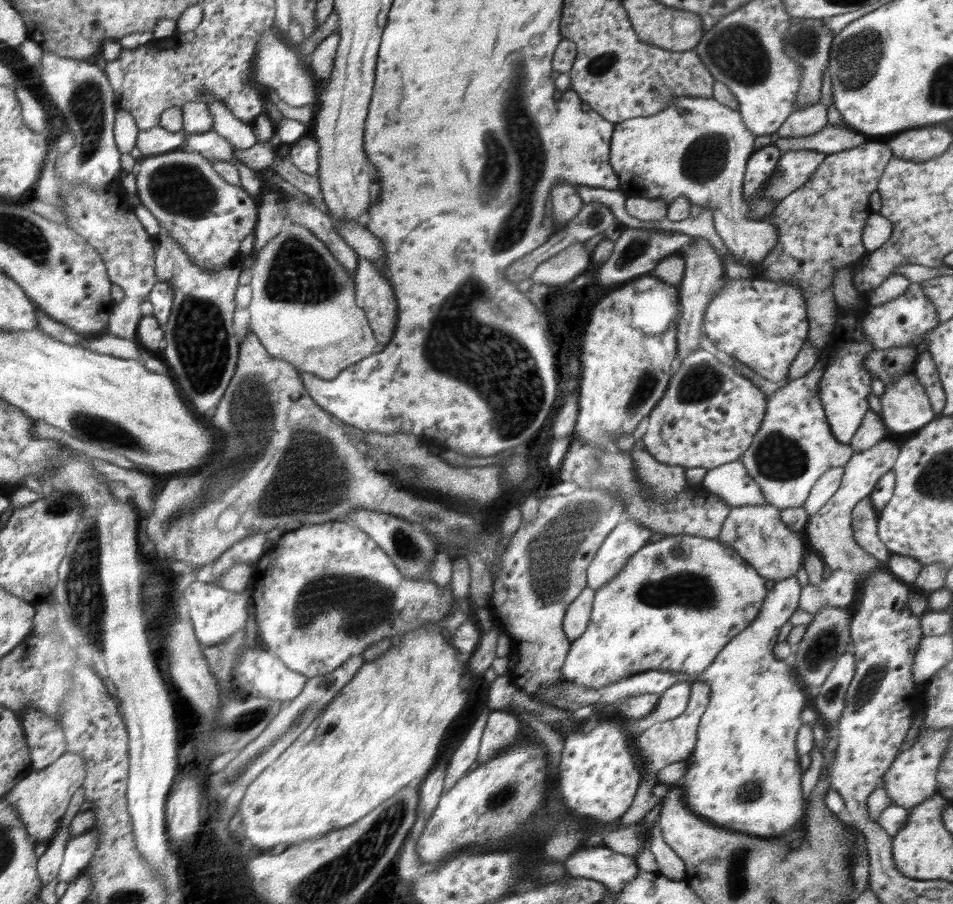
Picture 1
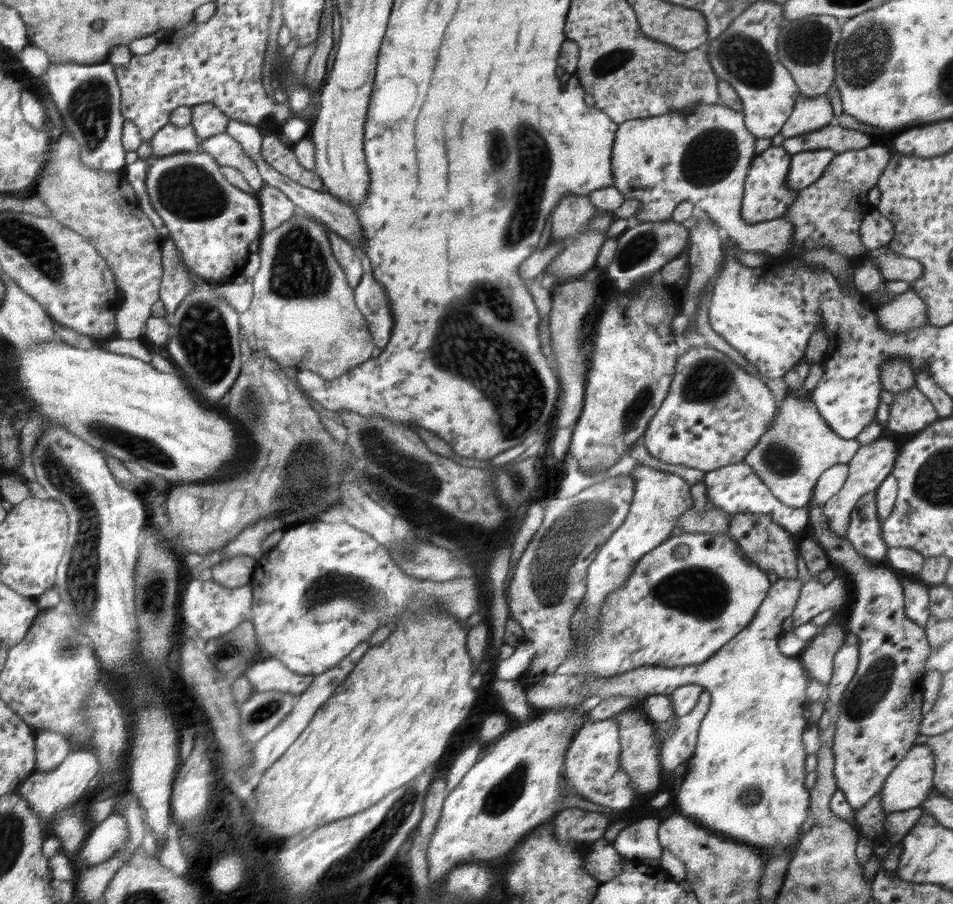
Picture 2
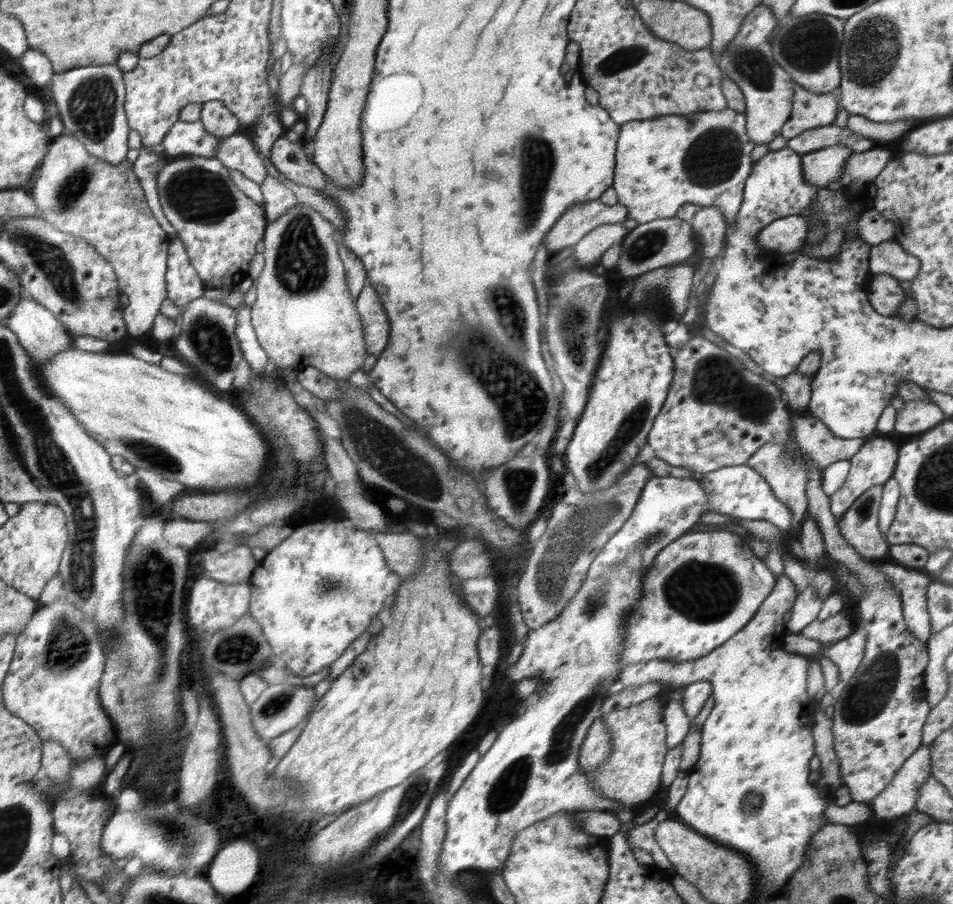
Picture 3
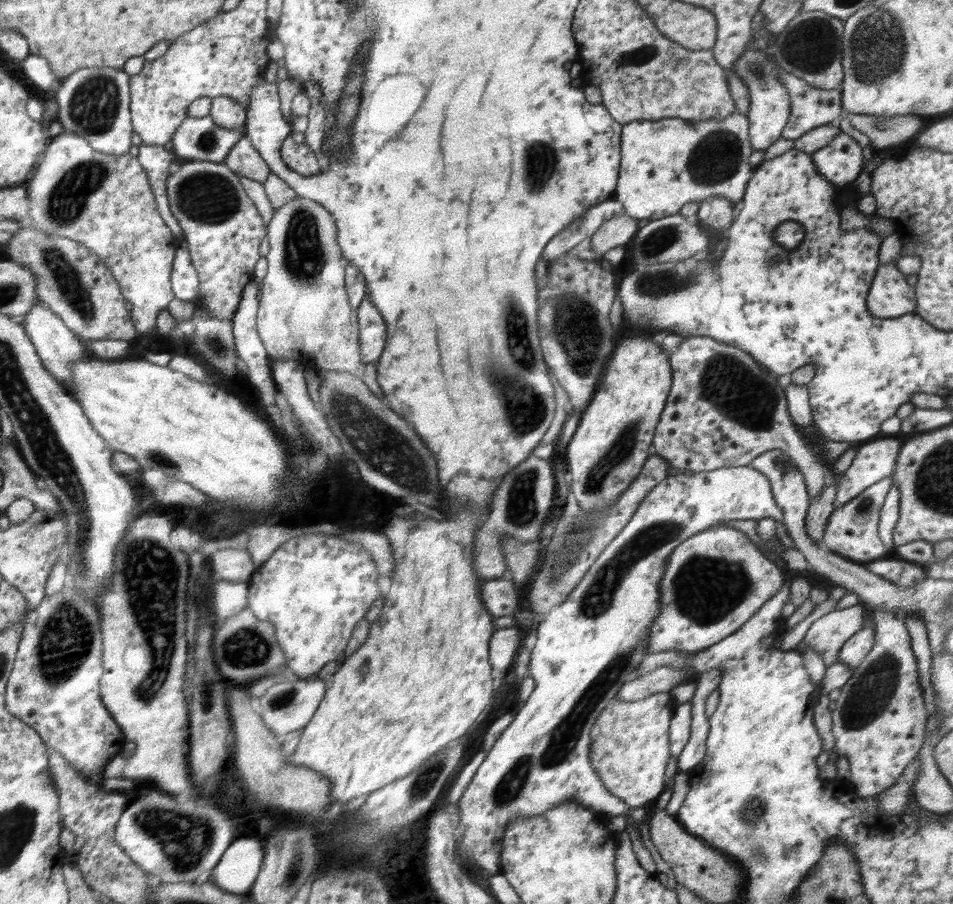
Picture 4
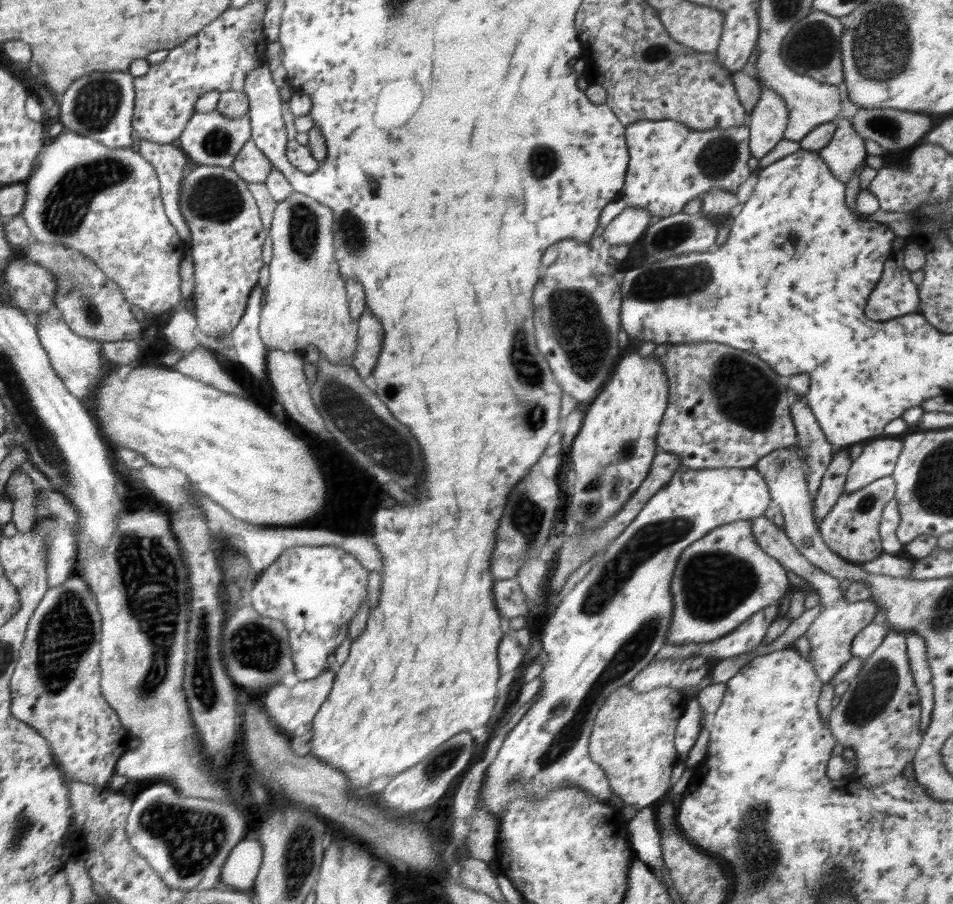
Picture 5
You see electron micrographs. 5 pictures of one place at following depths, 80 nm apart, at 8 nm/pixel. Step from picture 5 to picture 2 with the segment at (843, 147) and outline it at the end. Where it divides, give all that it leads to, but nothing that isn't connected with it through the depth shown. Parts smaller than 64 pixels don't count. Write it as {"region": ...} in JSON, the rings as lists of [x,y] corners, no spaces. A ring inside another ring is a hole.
{"region":[[[833,150],[797,152],[791,156],[788,174],[785,180],[790,190],[800,190],[814,184],[823,170],[837,155]]]}

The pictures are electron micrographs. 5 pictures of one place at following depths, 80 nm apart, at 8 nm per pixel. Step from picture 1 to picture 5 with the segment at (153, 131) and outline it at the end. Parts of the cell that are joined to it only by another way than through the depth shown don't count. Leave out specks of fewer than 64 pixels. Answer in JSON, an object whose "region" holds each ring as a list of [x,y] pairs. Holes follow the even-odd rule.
{"region":[[[214,110],[208,113],[196,112],[195,116],[189,120],[178,142],[180,142],[179,148],[194,163],[231,168],[239,150],[248,142],[250,135],[251,126],[248,114],[240,118],[228,118]]]}

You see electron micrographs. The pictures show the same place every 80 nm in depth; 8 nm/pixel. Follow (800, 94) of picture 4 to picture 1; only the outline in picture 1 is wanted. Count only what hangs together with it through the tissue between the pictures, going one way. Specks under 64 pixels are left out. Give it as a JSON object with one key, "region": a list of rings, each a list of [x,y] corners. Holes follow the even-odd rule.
{"region":[[[816,102],[808,109],[794,110],[776,131],[776,134],[782,138],[796,138],[820,132],[829,124],[826,117],[827,108],[828,106],[824,106],[821,102]]]}

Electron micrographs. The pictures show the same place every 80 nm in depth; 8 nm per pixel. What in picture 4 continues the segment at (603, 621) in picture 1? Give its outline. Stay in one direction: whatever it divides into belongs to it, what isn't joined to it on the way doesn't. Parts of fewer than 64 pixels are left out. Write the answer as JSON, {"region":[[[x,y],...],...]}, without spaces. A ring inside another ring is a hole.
{"region":[[[725,525],[708,528],[687,538],[672,550],[666,566],[659,584],[659,613],[649,628],[648,654],[678,650],[693,655],[710,648],[750,620],[784,582],[783,566],[775,558],[752,543],[741,530]]]}

